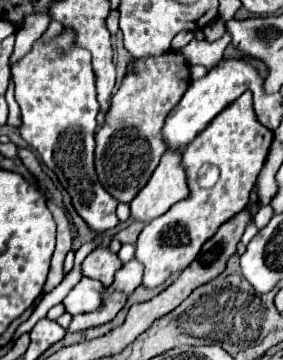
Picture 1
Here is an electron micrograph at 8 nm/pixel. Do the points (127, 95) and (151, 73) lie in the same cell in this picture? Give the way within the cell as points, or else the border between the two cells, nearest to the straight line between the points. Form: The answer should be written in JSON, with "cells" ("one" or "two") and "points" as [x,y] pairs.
{"cells":"one","points":[[137,84]]}

